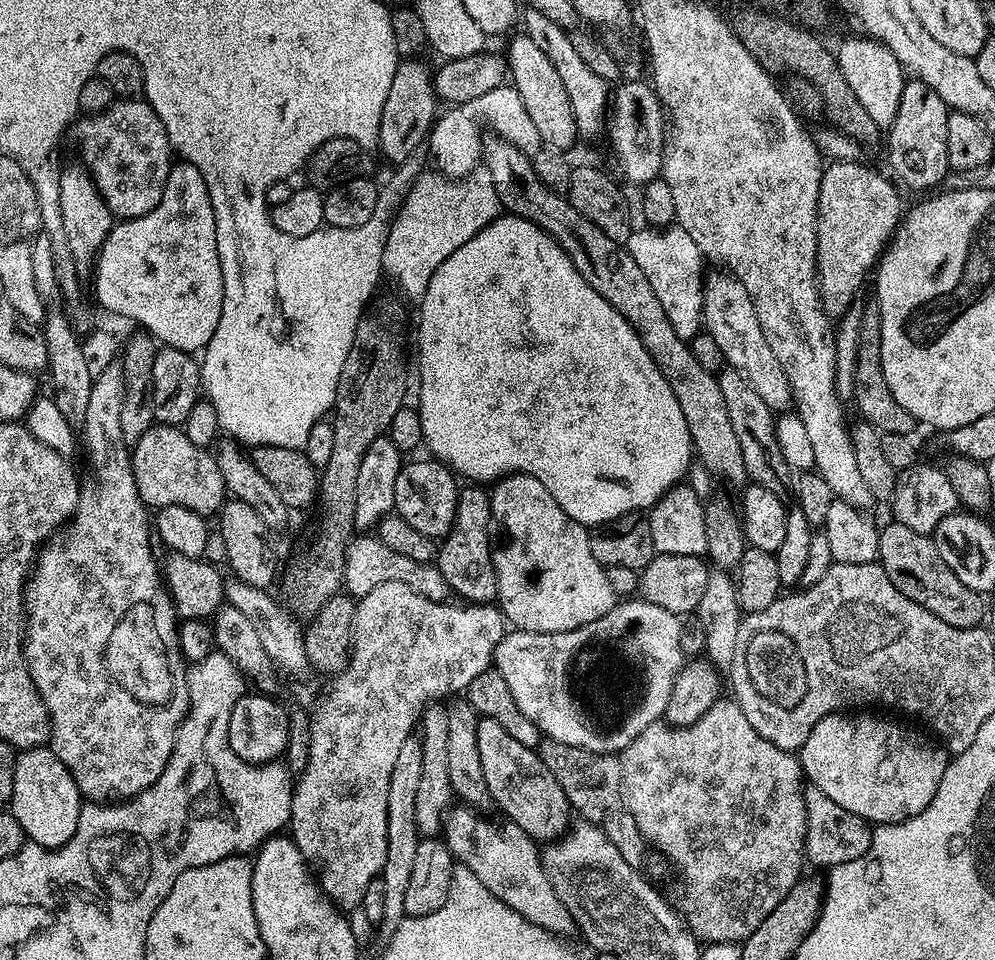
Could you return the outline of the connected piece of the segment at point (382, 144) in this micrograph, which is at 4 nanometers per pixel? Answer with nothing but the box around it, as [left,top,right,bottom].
[378,58,438,165]

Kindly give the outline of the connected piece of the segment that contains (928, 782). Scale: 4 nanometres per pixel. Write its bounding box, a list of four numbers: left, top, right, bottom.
[798,710,950,826]

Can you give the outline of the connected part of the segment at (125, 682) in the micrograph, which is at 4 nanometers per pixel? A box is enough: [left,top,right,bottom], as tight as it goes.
[24,363,188,802]

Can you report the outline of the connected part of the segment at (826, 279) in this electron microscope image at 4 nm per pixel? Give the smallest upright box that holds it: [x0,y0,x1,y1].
[816,160,902,318]

